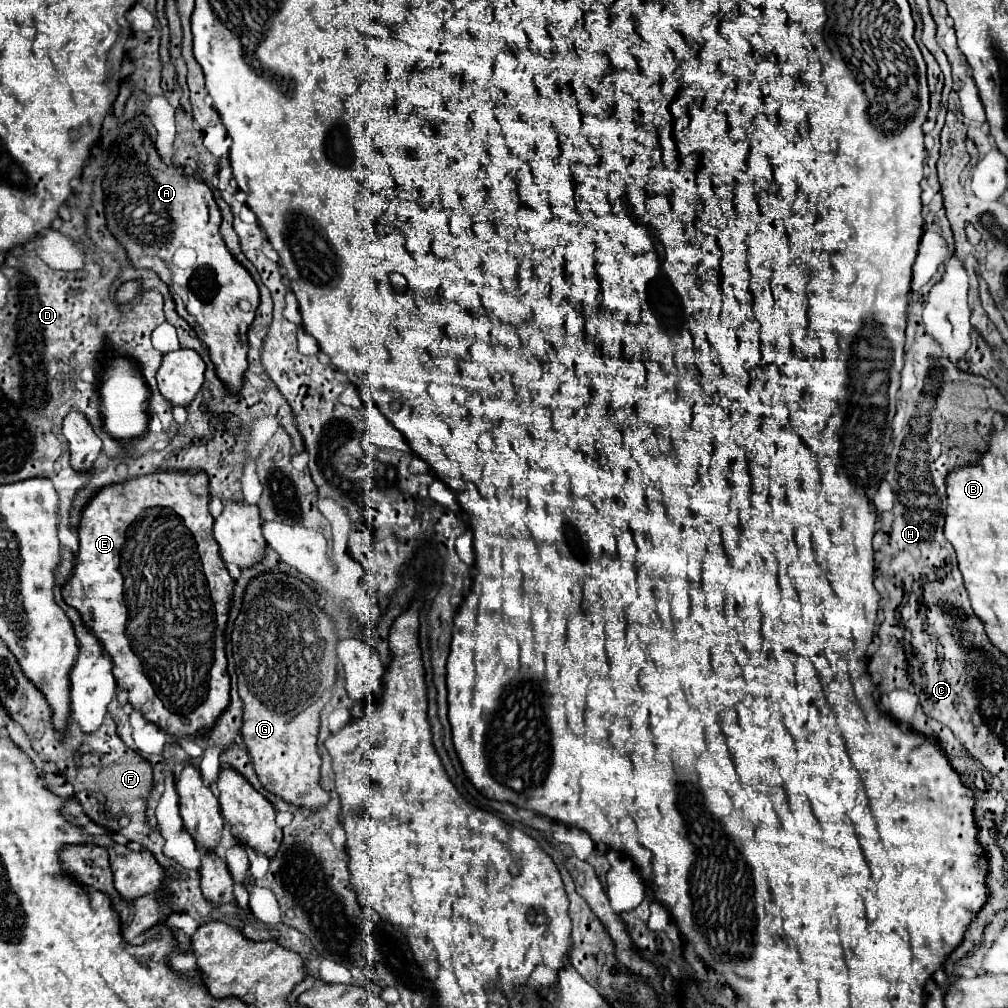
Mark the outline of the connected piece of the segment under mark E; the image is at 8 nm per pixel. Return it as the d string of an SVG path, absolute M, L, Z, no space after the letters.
M164 471L150 473L142 477L134 477L128 481L104 485L96 491L96 495L82 507L78 523L78 539L80 549L74 559L74 569L70 579L62 587L64 601L78 609L84 623L88 623L96 637L102 641L104 649L114 661L114 677L118 687L128 691L128 701L134 709L138 709L148 721L156 723L158 727L166 729L172 735L200 735L208 727L214 725L218 715L226 709L230 703L230 679L226 673L226 653L224 653L224 627L228 621L228 605L232 597L232 577L228 575L228 569L220 557L220 547L212 537L212 515L208 509L208 477L206 473L182 473L182 471Z

